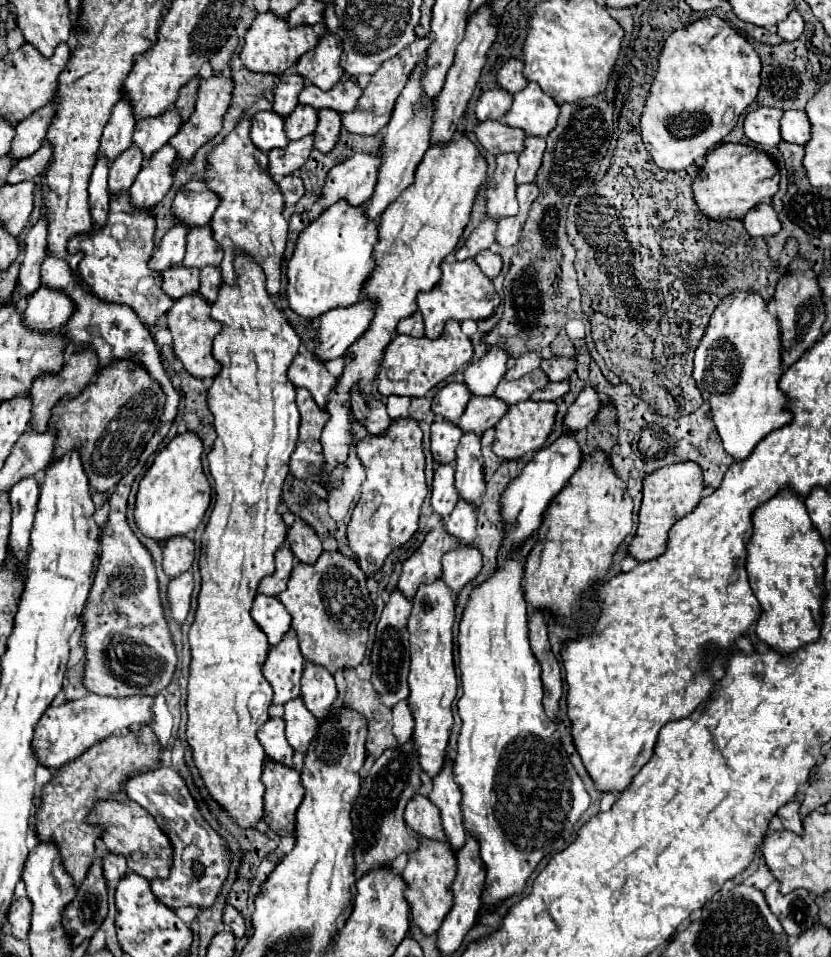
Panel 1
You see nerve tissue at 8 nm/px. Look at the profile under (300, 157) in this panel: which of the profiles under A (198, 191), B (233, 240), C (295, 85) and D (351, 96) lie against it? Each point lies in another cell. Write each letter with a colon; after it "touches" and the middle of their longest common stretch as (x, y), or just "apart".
A: apart
B: touches (269, 174)
C: apart
D: apart

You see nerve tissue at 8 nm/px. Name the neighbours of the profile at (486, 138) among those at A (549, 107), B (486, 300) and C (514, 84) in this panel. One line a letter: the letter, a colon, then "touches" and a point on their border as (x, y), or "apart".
A: touches (515, 127)
B: apart
C: apart

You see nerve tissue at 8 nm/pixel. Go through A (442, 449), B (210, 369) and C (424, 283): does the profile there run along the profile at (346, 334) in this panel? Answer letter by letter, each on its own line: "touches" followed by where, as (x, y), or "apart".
A: apart
B: apart
C: touches (370, 321)

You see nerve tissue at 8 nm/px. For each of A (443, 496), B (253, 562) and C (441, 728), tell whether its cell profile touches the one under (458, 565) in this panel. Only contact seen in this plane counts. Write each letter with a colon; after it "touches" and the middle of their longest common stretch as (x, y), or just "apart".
A: apart
B: apart
C: touches (448, 587)

